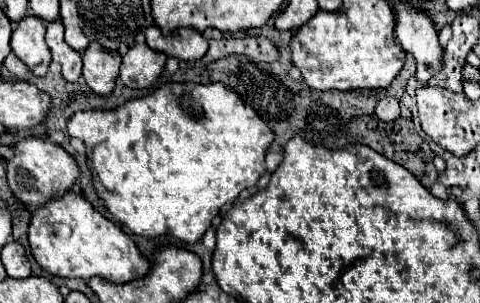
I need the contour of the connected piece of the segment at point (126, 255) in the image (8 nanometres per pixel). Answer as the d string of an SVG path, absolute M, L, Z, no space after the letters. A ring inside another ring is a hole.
M71 193L37 207L29 225L29 243L43 271L67 279L101 277L111 283L129 283L149 273L149 261L139 253L133 239L113 221L103 217L85 199Z

